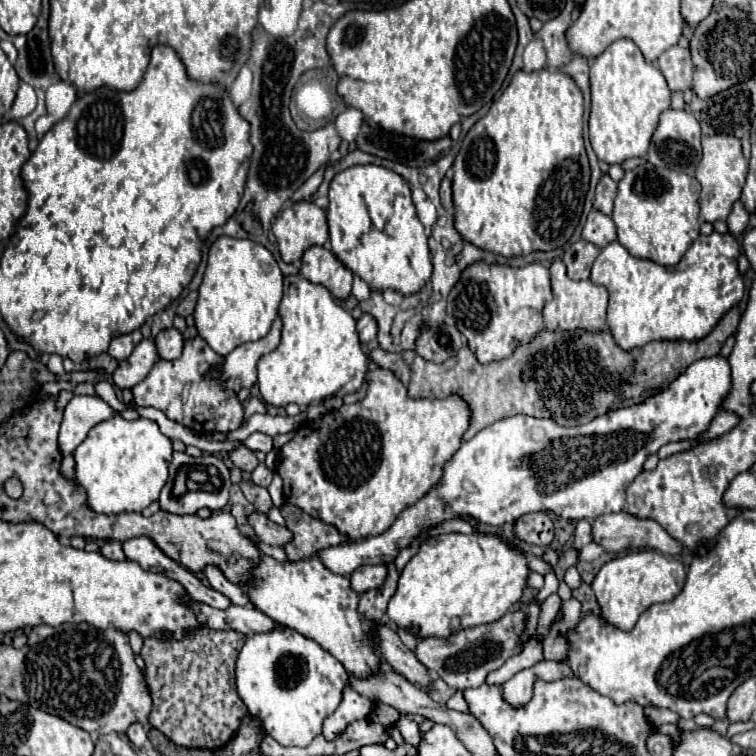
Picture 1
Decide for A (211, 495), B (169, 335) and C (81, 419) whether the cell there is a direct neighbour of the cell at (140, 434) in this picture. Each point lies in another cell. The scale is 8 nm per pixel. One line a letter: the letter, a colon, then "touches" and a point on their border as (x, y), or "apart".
A: touches (168, 476)
B: apart
C: touches (90, 429)

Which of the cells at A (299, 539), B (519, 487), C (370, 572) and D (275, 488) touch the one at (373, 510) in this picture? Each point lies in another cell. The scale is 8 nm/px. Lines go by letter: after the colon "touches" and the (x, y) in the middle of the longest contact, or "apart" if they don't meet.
A: touches (320, 519)
B: touches (414, 502)
C: apart
D: touches (282, 485)

